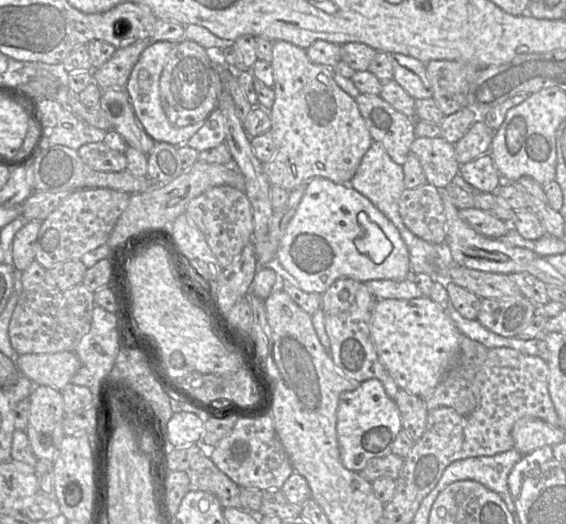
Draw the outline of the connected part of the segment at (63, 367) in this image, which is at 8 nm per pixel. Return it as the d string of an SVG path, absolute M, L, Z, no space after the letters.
M74 351L23 354L16 360L20 373L35 386L49 386L61 391L81 367Z

